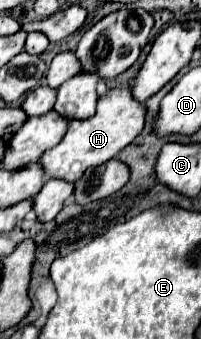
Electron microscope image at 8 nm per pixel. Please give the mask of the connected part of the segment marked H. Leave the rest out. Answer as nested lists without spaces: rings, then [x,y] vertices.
[[[109,89],[97,103],[97,113],[85,121],[73,121],[67,127],[61,143],[41,155],[41,165],[45,175],[51,179],[63,179],[75,183],[89,167],[99,167],[105,161],[113,159],[123,147],[127,147],[145,125],[145,107],[143,103],[131,97],[131,89]]]

